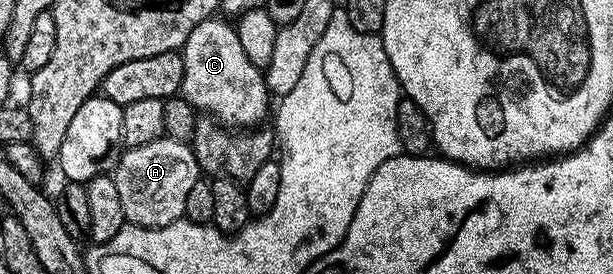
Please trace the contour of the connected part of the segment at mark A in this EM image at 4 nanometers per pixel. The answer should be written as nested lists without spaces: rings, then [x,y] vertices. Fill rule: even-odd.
[[[166,138],[126,149],[118,157],[113,174],[113,186],[121,198],[125,221],[127,224],[136,224],[138,228],[164,228],[174,220],[184,219],[185,198],[193,182],[201,179],[201,169],[190,144]]]

